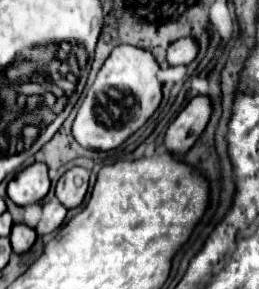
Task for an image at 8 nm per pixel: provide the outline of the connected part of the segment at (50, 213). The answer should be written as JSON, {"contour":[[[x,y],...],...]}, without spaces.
{"contour":[[[56,198],[46,202],[44,212],[42,212],[42,220],[36,226],[38,236],[44,236],[44,234],[50,234],[50,232],[58,230],[60,224],[64,222],[64,218],[66,218],[66,208]]]}

